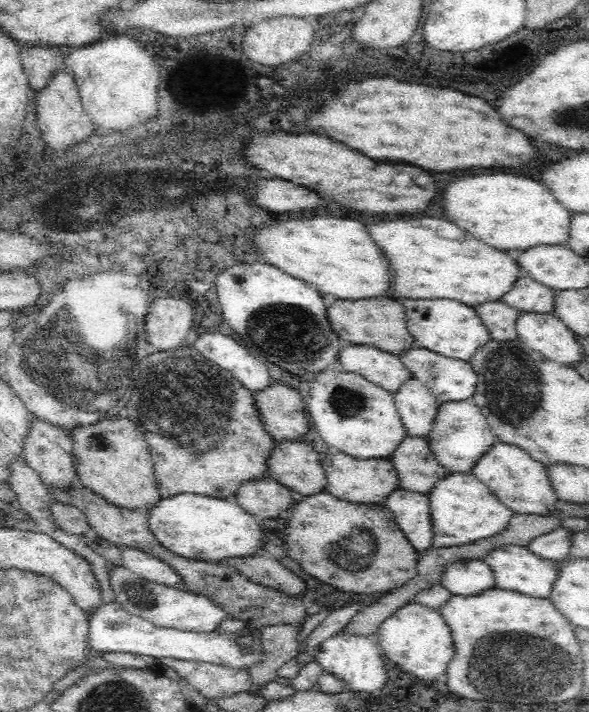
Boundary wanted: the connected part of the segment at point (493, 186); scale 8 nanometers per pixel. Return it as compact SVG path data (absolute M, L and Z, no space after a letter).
M478 174L456 178L442 190L442 210L450 222L500 252L513 254L530 246L566 244L569 234L571 213L556 201L550 189L542 182L514 174Z

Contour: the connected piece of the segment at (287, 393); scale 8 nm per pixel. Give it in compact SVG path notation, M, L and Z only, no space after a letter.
M271 384L255 391L253 399L262 427L275 441L313 437L303 397L292 388Z

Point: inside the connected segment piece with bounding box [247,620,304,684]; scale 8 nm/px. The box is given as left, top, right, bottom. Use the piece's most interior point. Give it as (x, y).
(279, 641)

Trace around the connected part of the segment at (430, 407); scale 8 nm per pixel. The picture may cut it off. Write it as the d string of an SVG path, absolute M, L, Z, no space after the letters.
M413 377L402 383L392 393L402 424L408 436L426 437L430 424L434 422L439 402L428 387Z

